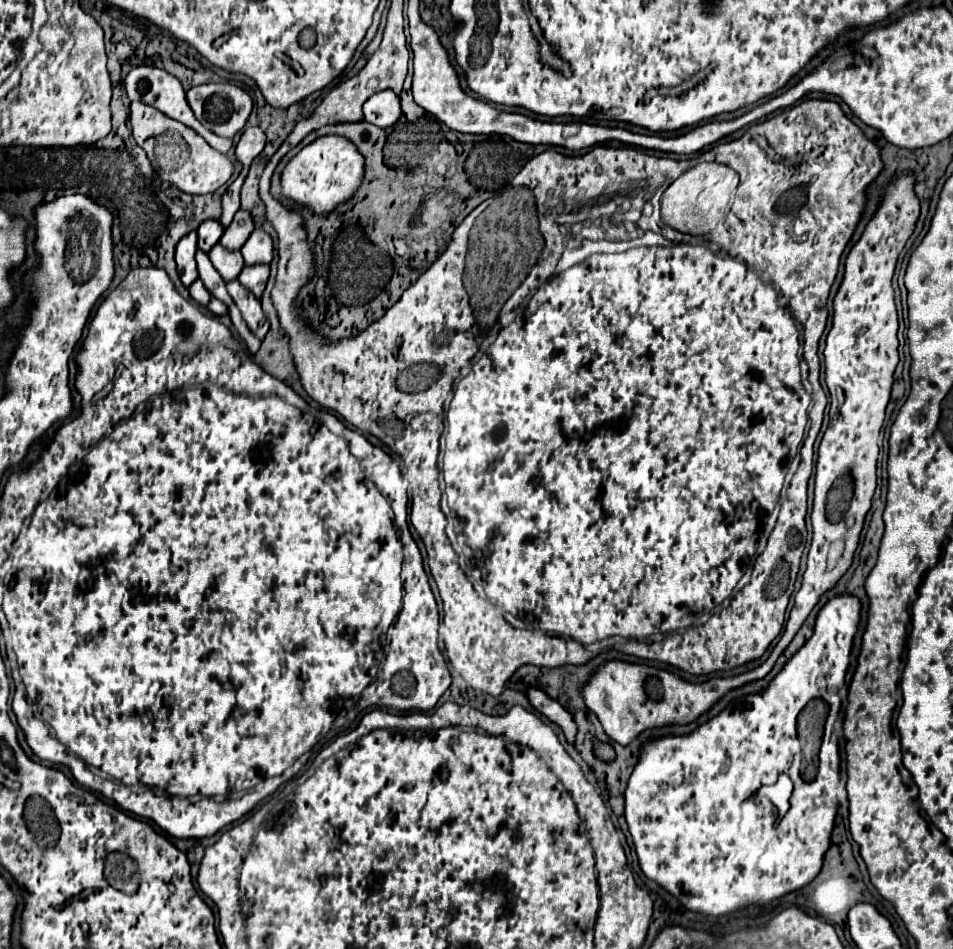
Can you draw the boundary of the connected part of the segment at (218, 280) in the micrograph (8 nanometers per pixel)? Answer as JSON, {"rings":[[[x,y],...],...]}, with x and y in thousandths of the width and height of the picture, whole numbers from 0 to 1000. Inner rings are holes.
{"rings":[[[206,264],[206,277],[208,277],[210,294],[212,294],[214,302],[220,307],[220,311],[225,311],[227,315],[231,315],[237,321],[246,321],[246,317],[237,309],[235,294],[229,290],[229,286],[225,283],[225,279],[220,277],[220,273],[218,273],[218,269],[214,264]]]}

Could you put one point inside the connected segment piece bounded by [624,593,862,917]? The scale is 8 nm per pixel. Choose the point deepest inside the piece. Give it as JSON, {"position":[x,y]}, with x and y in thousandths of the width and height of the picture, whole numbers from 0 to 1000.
{"position":[718,852]}

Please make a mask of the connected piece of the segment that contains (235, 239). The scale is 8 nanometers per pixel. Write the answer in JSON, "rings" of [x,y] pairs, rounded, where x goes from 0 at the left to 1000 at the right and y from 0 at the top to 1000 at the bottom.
{"rings":[[[252,220],[246,227],[241,239],[235,243],[235,248],[231,252],[231,258],[237,260],[239,264],[252,264],[264,243],[267,243],[267,235],[264,235],[262,224],[256,222],[256,220]]]}

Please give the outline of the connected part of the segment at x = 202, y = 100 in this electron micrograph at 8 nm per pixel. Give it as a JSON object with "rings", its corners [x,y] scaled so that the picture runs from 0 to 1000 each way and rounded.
{"rings":[[[216,87],[201,92],[195,104],[206,125],[231,144],[243,146],[260,128],[264,104],[241,87]]]}

